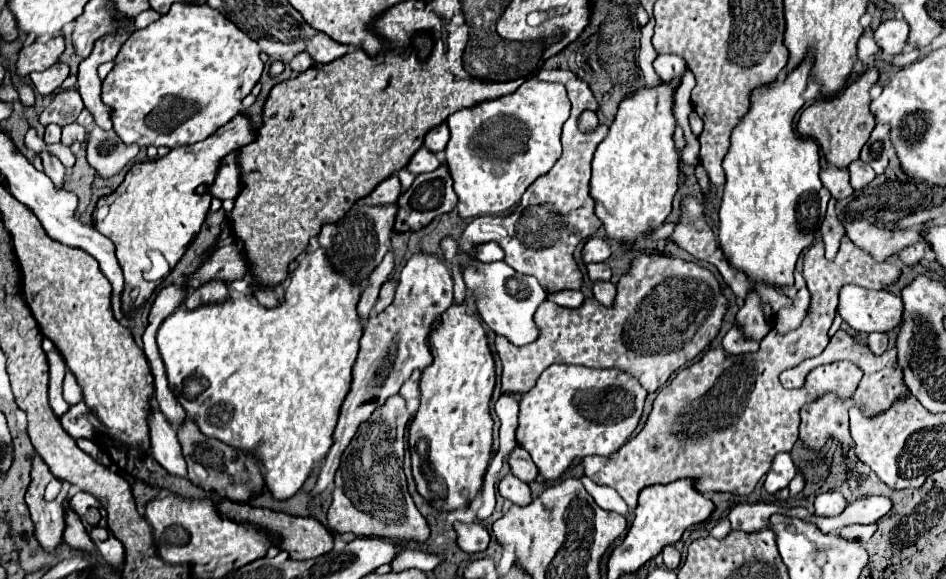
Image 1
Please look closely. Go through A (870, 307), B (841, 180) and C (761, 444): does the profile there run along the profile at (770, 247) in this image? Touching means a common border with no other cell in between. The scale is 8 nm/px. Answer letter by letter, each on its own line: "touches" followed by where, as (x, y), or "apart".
A: apart
B: touches (823, 184)
C: touches (808, 247)

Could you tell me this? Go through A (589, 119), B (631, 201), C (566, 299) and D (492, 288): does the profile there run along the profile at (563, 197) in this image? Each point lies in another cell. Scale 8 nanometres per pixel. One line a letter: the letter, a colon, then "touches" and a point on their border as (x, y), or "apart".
A: touches (579, 116)
B: touches (590, 177)
C: touches (563, 290)
D: touches (527, 275)

